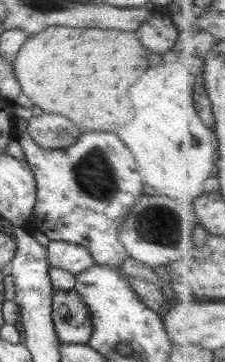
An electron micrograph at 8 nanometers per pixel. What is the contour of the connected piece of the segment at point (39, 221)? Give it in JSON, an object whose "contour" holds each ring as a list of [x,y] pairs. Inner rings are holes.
{"contour":[[[27,132],[19,134],[18,142],[36,180],[36,203],[32,219],[26,227],[28,232],[41,232],[50,241],[71,242],[83,246],[89,250],[96,265],[109,268],[121,266],[129,258],[129,254],[119,243],[119,225],[123,222],[128,207],[143,194],[143,182],[139,172],[135,170],[137,162],[131,150],[111,132],[87,132],[76,143],[62,149],[43,148]]]}

